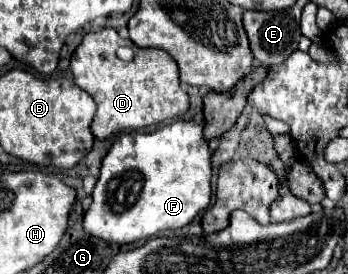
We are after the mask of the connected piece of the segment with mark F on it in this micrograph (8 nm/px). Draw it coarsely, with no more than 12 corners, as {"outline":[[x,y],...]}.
{"outline":[[203,121],[121,133],[83,229],[131,245],[209,207]]}

